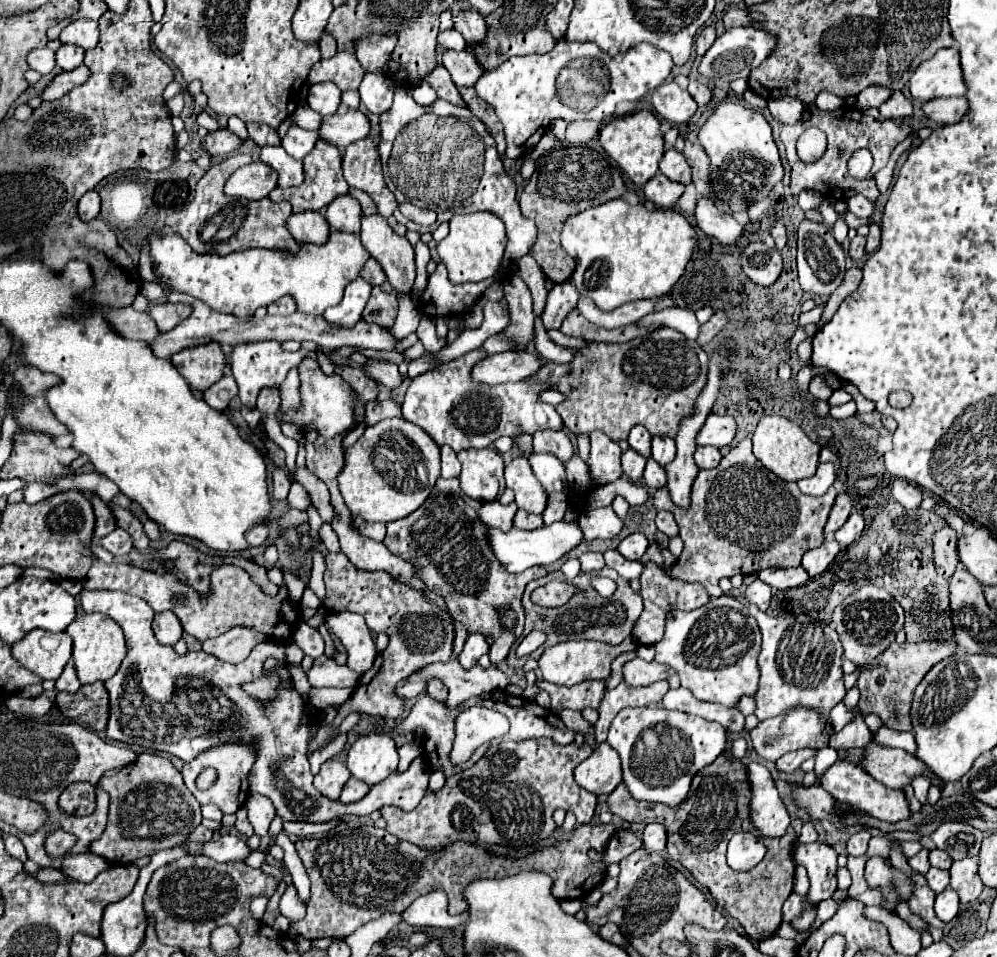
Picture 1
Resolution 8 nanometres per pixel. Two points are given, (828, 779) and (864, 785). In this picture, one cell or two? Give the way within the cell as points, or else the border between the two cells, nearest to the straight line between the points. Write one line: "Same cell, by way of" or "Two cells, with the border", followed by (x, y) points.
Same cell, by way of (846, 783)

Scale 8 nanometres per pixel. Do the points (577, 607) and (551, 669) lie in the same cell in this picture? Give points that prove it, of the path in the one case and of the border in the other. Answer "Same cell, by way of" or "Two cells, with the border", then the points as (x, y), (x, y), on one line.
Two cells, with the border (538, 661), (546, 648), (561, 644), (562, 642), (589, 640), (603, 642), (607, 645), (618, 645), (628, 636), (631, 636)

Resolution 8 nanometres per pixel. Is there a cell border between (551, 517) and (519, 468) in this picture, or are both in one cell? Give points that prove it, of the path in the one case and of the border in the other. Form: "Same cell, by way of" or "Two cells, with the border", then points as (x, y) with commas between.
Two cells, with the border (528, 458), (534, 474), (539, 478), (539, 481), (548, 493), (548, 505), (542, 515)

